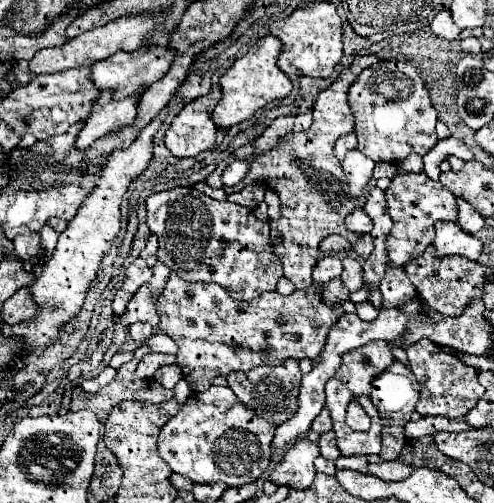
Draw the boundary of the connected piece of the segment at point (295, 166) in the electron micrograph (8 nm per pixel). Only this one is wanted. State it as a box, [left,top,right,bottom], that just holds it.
[207,56,379,288]

